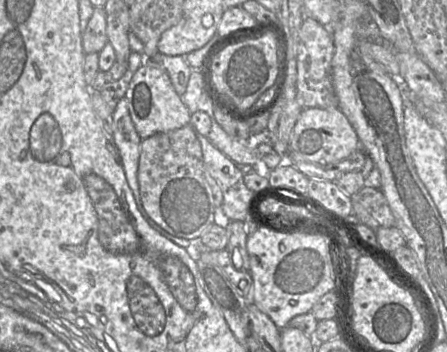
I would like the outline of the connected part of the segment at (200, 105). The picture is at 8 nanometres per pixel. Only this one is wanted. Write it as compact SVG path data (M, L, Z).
M192 71L186 91L181 98L191 113L201 111L212 117L216 105L209 91L206 71Z

